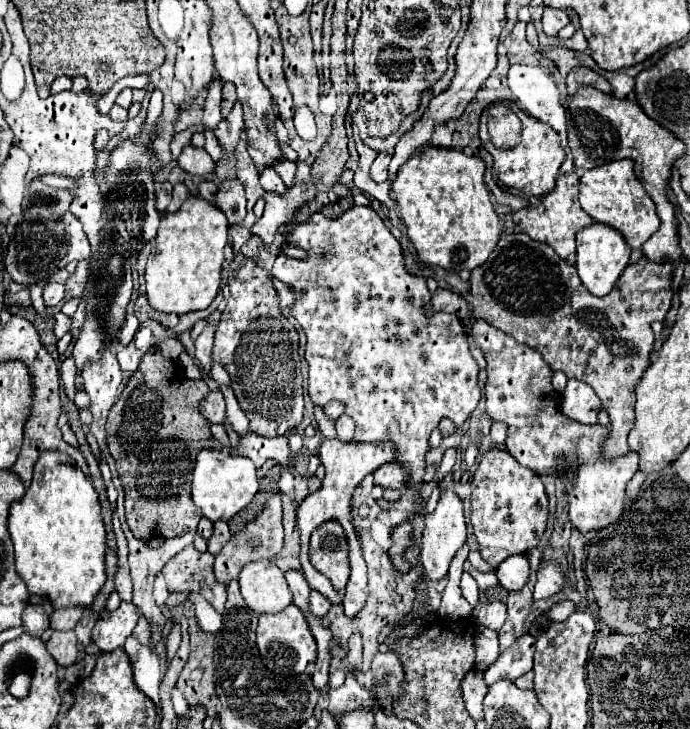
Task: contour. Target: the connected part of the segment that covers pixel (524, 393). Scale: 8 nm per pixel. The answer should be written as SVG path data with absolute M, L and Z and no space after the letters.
M475 320L473 338L487 360L487 414L493 420L501 420L509 426L509 438L505 442L509 454L519 464L535 470L537 474L551 474L555 470L555 464L559 464L561 456L565 456L567 464L579 460L581 466L575 474L575 486L567 486L569 478L559 476L567 490L571 524L579 532L589 532L607 528L609 524L617 522L627 502L625 486L639 470L637 454L627 452L617 460L601 458L601 444L607 434L607 428L599 424L579 426L563 418L563 412L559 408L561 396L551 386L553 372L547 362L543 362L537 350L531 350L527 344L519 344L515 338L503 334L501 330L493 328L483 320Z

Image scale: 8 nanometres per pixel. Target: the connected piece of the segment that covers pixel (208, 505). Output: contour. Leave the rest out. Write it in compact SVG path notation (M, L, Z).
M203 450L199 452L193 472L193 502L201 508L201 514L211 522L229 520L243 510L259 490L259 478L255 464L229 450Z

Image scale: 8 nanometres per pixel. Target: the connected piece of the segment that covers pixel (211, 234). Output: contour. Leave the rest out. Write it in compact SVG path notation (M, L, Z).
M189 198L175 214L161 218L153 248L145 266L147 302L153 310L167 314L187 314L205 310L219 292L223 250L227 246L229 222L225 214L203 198Z

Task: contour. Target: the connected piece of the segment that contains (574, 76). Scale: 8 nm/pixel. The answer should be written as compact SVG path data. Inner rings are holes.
M575 68L567 76L567 92L569 92L569 98L573 98L581 86L593 86L593 88L605 92L605 94L611 94L611 84L601 74L593 72L589 68Z

